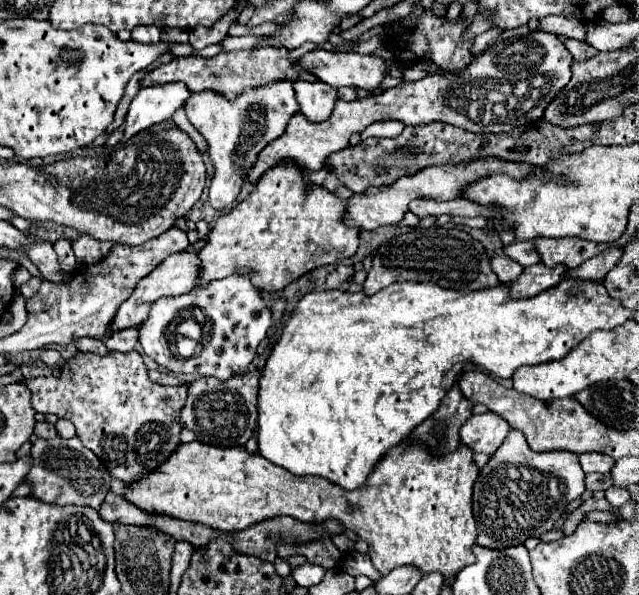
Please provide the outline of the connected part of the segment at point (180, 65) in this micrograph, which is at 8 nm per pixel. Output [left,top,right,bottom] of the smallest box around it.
[148,44,318,100]

